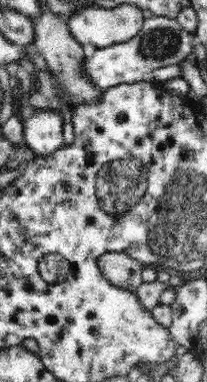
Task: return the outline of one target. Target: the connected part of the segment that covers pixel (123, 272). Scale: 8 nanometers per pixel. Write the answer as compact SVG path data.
M108 252L99 260L101 274L110 285L132 292L143 284L141 265L124 252Z

